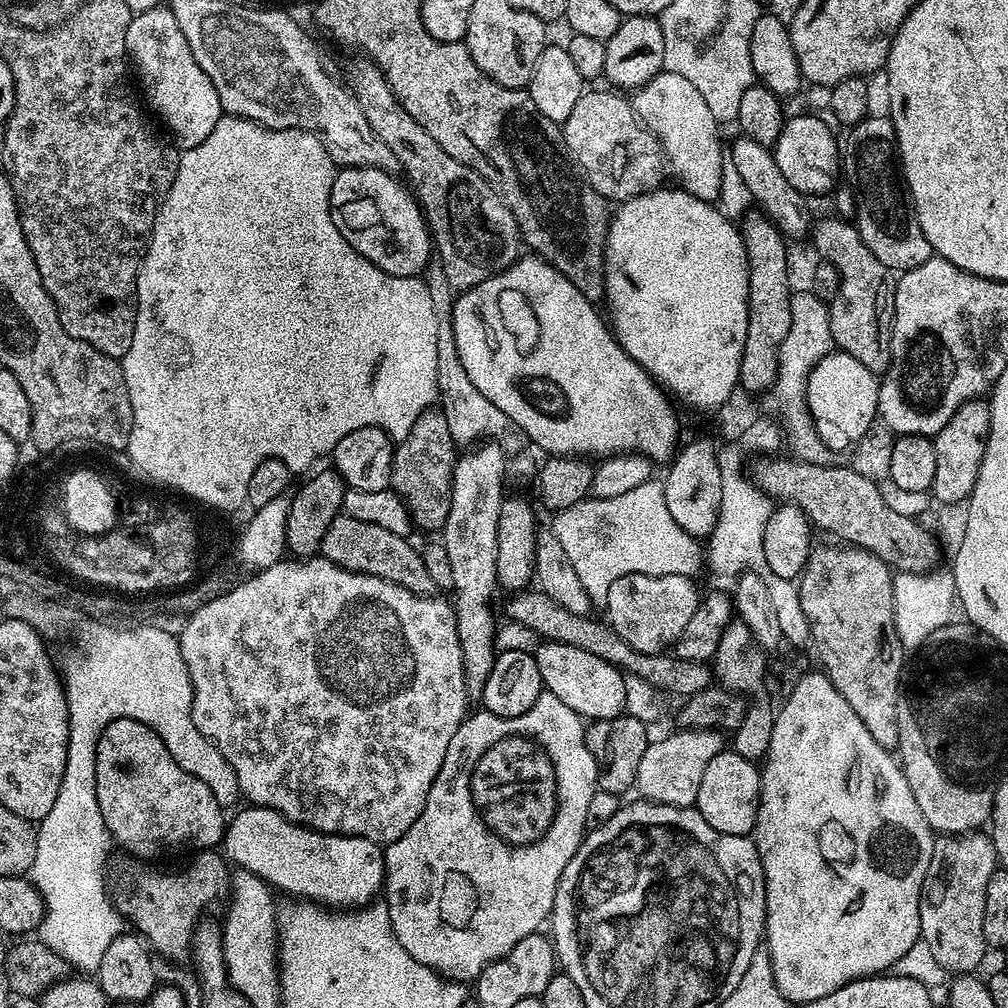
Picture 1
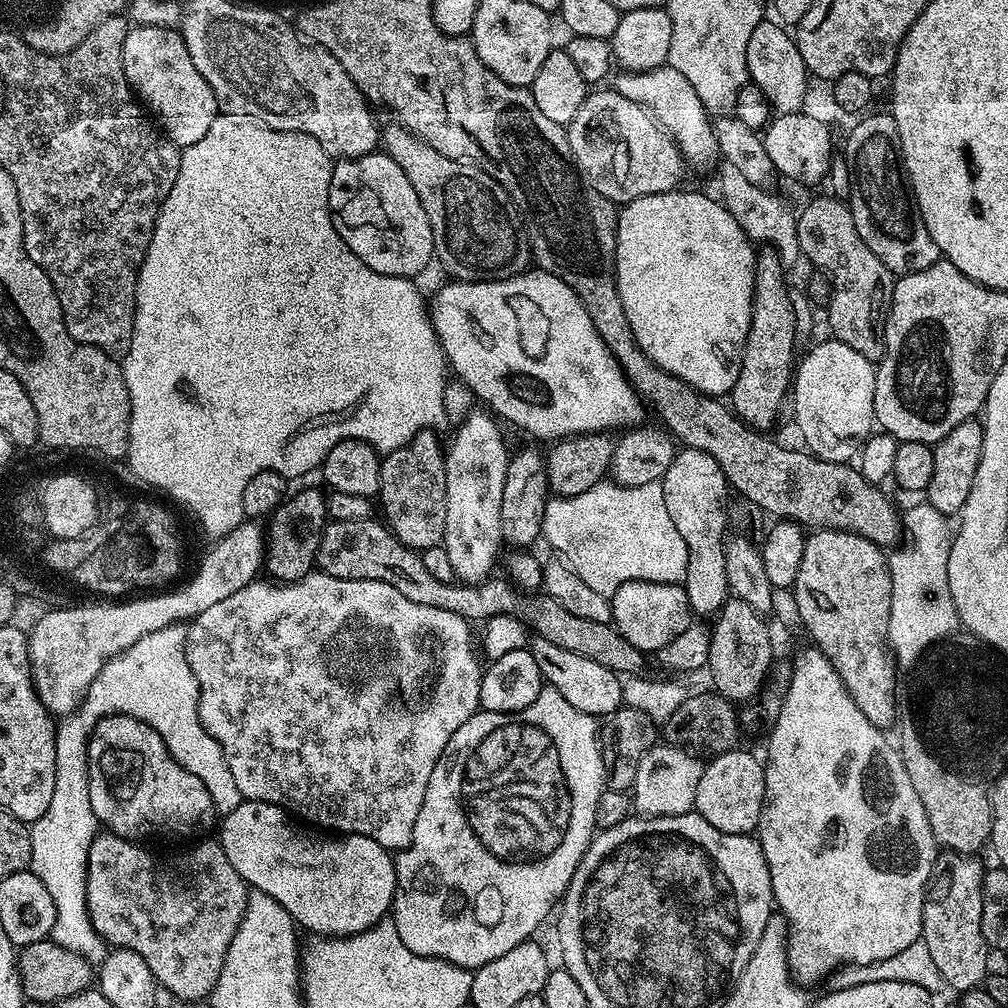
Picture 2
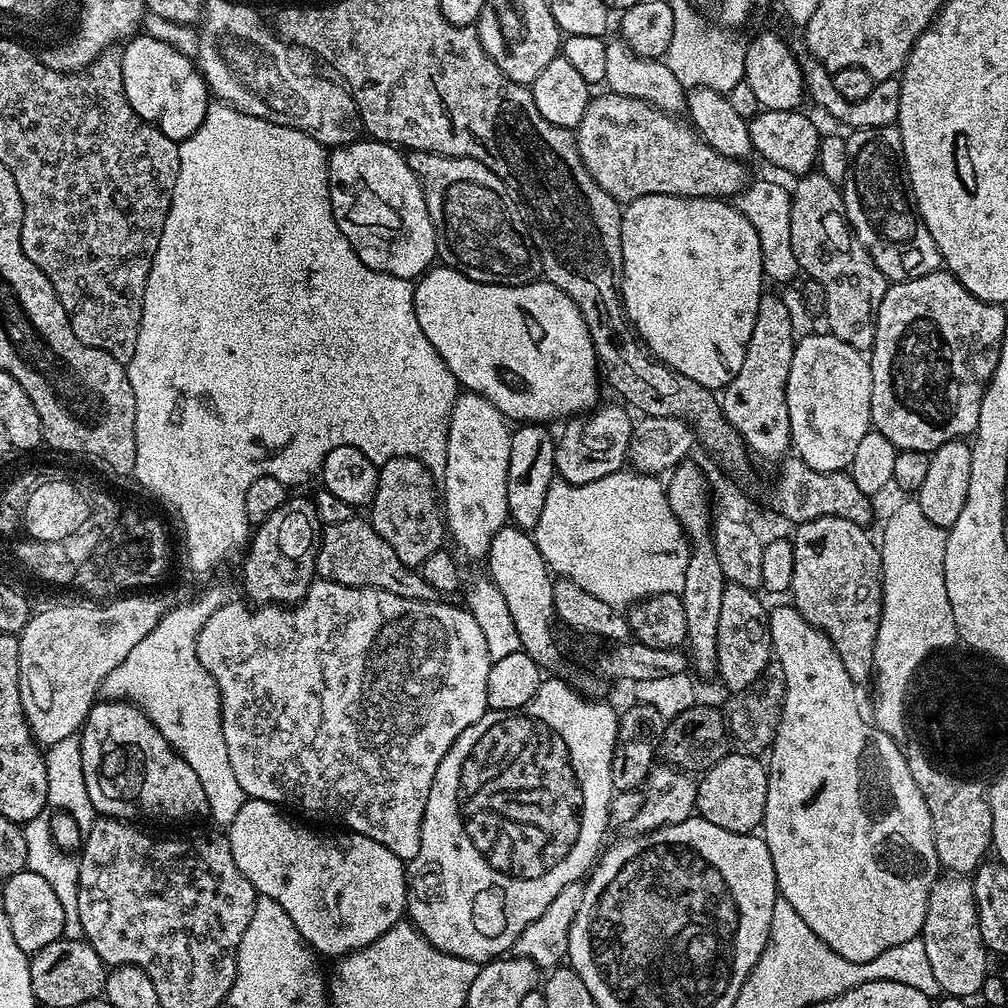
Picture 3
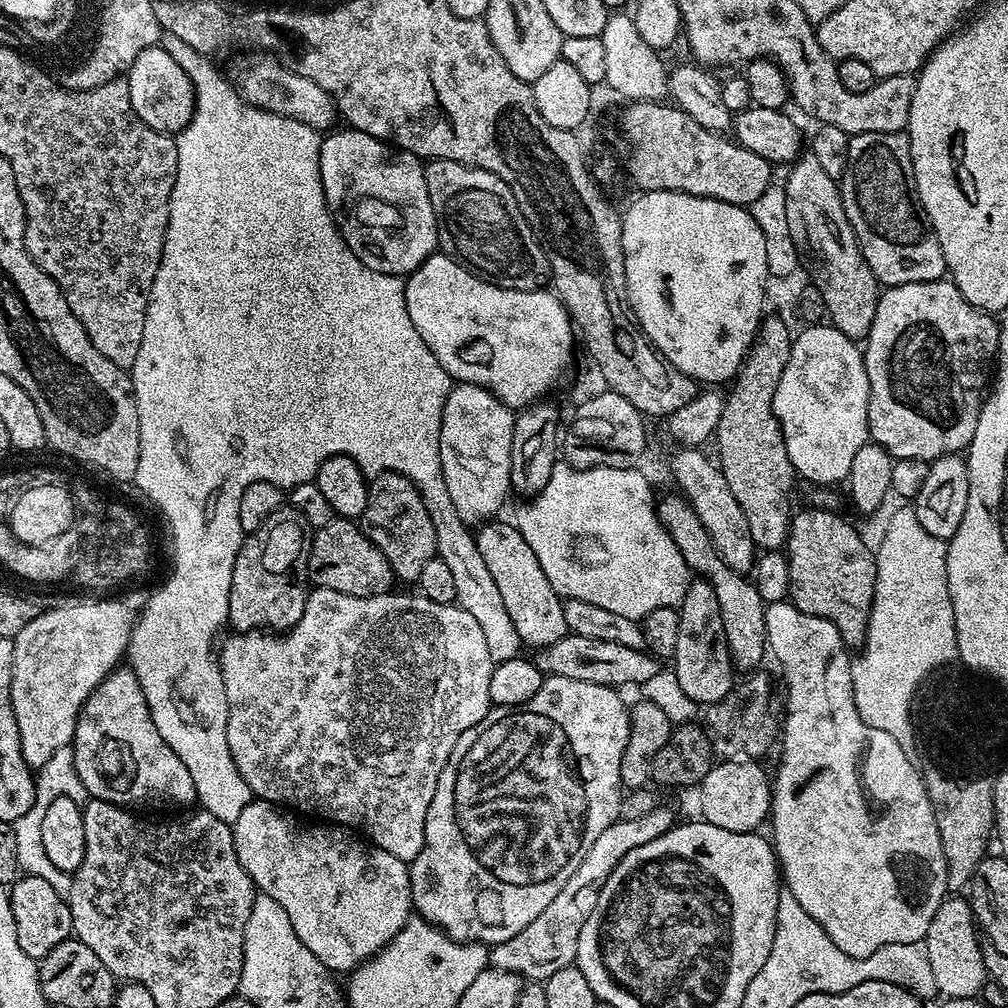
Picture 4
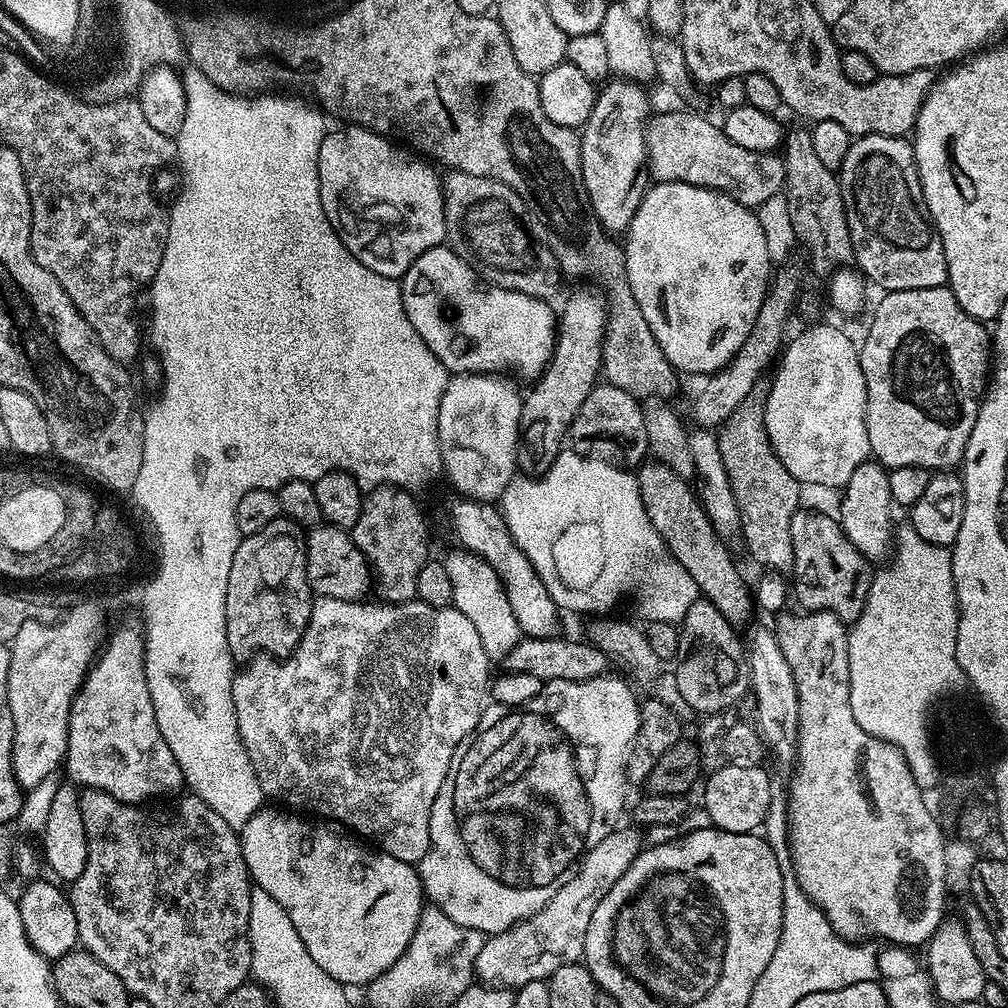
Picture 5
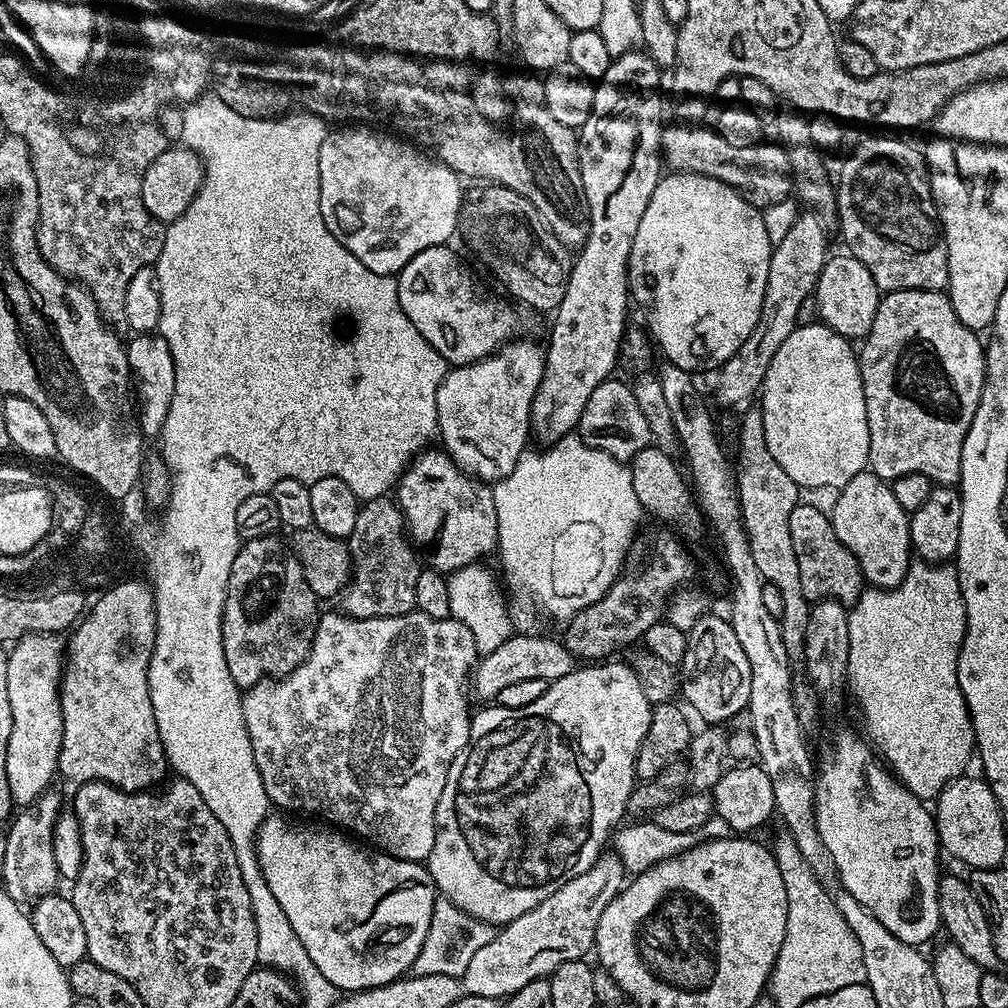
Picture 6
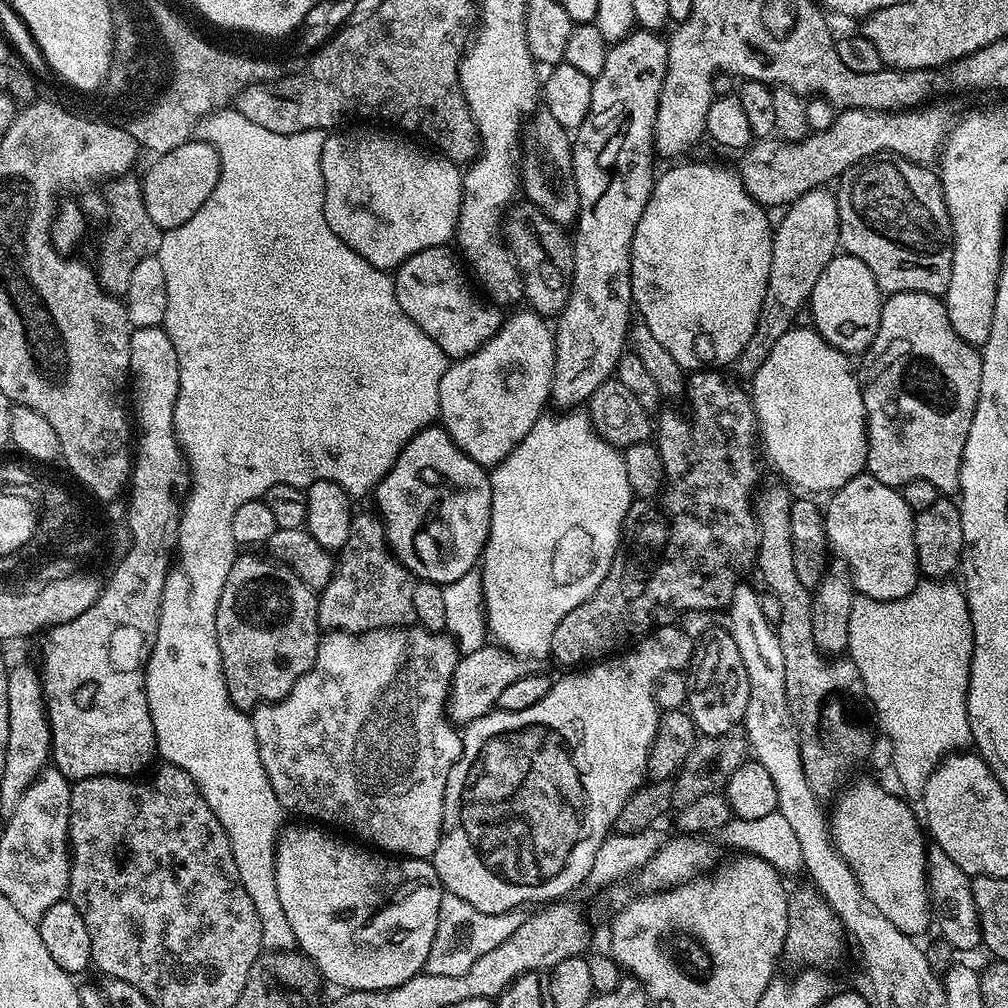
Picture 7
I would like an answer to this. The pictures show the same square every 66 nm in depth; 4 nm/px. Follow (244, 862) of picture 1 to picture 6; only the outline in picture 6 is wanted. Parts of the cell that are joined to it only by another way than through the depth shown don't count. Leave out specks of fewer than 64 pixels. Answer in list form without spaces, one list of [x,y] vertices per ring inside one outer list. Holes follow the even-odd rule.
[[[269,814],[266,817],[256,832],[254,847],[266,886],[270,886],[286,918],[290,918],[290,926],[294,926],[294,934],[298,934],[302,946],[306,946],[310,962],[322,970],[322,978],[334,982],[341,993],[351,994],[393,984],[412,972],[412,963],[422,950],[422,942],[426,942],[434,902],[438,898],[434,878],[430,878],[423,863],[399,860],[375,847],[365,846],[327,823],[289,818],[284,814]]]

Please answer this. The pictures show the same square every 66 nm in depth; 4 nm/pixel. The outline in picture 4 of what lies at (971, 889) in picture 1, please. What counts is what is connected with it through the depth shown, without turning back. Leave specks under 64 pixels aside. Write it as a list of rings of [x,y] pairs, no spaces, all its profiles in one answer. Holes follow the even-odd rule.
[[[945,898],[938,906],[934,922],[930,922],[930,930],[923,941],[930,953],[930,966],[934,969],[934,982],[938,982],[939,995],[949,1000],[979,997],[986,983],[986,973],[980,949],[982,940],[971,903],[967,899]]]

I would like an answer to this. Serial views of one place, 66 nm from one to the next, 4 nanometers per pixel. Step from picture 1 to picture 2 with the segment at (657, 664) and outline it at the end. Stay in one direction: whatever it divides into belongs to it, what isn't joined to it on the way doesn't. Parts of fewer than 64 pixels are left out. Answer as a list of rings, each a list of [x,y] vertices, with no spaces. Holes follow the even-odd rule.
[[[491,576],[479,585],[468,585],[468,614],[464,619],[469,622],[477,620],[484,622],[491,616],[518,616],[525,606],[527,625],[536,636],[545,638],[546,642],[551,642],[562,650],[573,651],[582,654],[583,657],[591,658],[607,669],[614,670],[620,676],[644,674],[647,660],[645,653],[638,651],[627,642],[626,638],[622,638],[615,625],[575,617],[570,610],[563,609],[562,606],[558,606],[558,602],[543,594],[538,594],[538,597],[526,601],[525,604],[521,596],[523,595],[502,576],[501,578]]]

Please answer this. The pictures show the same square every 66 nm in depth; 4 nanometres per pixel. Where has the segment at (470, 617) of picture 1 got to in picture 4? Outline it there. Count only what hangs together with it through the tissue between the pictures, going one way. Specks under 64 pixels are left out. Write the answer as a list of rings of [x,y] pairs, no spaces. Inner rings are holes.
[[[457,383],[446,398],[440,431],[442,474],[446,478],[446,490],[450,490],[454,510],[458,510],[458,514],[469,526],[479,526],[491,521],[499,513],[496,511],[503,506],[504,499],[510,496],[510,454],[515,421],[513,409],[506,407],[493,392],[477,384]]]

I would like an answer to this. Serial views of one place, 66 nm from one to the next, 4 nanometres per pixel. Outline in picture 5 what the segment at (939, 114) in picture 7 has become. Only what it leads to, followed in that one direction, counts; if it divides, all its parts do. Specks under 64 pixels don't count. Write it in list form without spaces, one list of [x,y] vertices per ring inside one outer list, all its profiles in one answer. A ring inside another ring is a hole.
[[[696,112],[653,115],[644,129],[644,137],[648,147],[646,168],[653,181],[686,182],[690,186],[713,188],[753,210],[782,192],[784,161],[776,152],[746,150],[746,146],[730,142],[719,123],[711,124]]]

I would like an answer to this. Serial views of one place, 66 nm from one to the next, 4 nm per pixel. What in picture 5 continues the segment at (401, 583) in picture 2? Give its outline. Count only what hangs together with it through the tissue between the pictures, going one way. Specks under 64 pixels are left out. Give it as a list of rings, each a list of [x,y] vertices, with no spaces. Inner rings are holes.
[[[327,522],[321,523],[307,533],[304,553],[308,581],[317,597],[363,601],[367,597],[364,595],[373,587],[372,567],[368,565],[362,550],[358,550],[352,541],[351,531],[336,528]]]

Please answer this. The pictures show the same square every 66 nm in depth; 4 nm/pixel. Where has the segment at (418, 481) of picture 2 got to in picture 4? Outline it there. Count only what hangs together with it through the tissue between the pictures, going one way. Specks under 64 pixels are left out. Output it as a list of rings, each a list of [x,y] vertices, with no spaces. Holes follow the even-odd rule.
[[[383,472],[380,476],[371,477],[362,527],[370,542],[386,554],[386,562],[390,562],[392,575],[397,581],[415,582],[426,562],[437,559],[434,522],[420,496],[420,489],[400,472]]]

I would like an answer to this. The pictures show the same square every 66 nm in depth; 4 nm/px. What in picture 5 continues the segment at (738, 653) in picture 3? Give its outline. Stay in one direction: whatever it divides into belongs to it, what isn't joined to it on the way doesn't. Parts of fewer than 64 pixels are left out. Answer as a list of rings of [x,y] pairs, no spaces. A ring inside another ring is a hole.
[[[655,458],[639,465],[635,477],[646,518],[650,518],[654,530],[668,547],[668,553],[686,570],[686,574],[690,574],[690,578],[694,578],[701,597],[718,606],[718,614],[733,626],[746,623],[754,613],[753,589],[749,581],[748,584],[744,581],[739,566],[732,561],[729,545],[714,530],[693,485]]]

